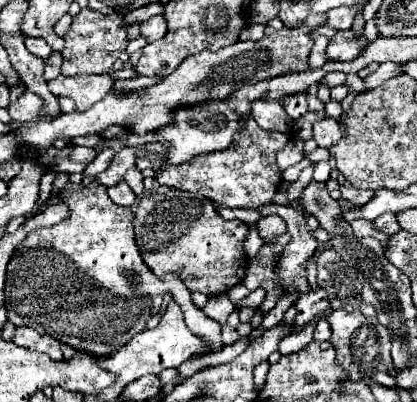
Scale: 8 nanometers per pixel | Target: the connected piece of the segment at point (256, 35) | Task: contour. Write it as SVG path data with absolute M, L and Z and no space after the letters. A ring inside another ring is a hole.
M250 24L250 26L245 26L242 29L239 40L260 40L262 34L264 34L264 26L262 26L262 24Z

